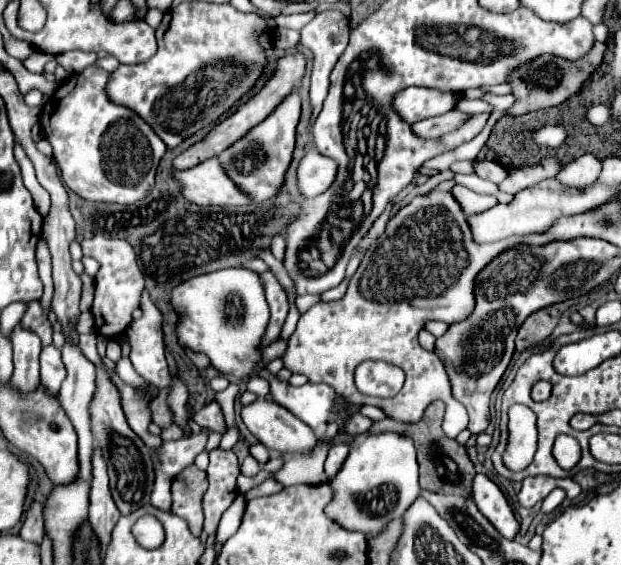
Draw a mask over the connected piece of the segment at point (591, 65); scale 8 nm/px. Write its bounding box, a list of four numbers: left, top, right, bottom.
[507,42,605,116]

